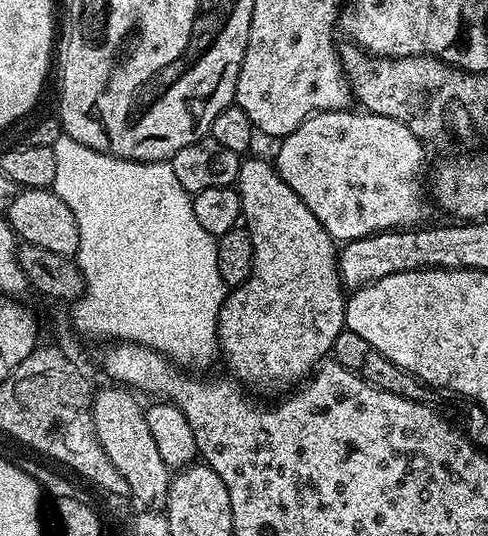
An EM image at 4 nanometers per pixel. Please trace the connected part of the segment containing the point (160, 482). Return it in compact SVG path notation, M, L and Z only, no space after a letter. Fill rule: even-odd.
M110 384L107 390L102 390L99 394L97 391L93 395L90 407L94 431L100 440L100 448L104 448L116 472L124 476L124 481L130 489L129 497L138 498L139 507L162 508L165 507L170 491L172 470L164 464L164 459L152 441L152 432L148 432L148 420L143 403L138 403L133 396L135 397L129 389L118 384Z

